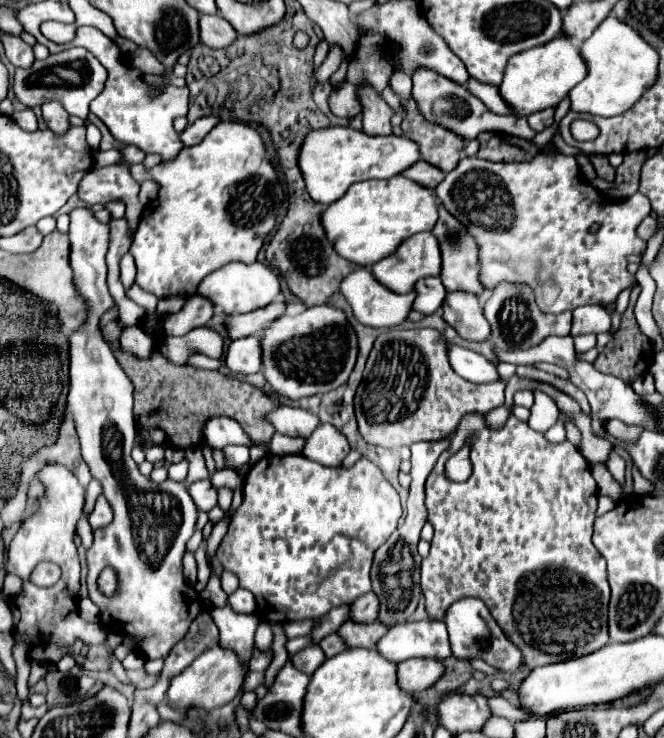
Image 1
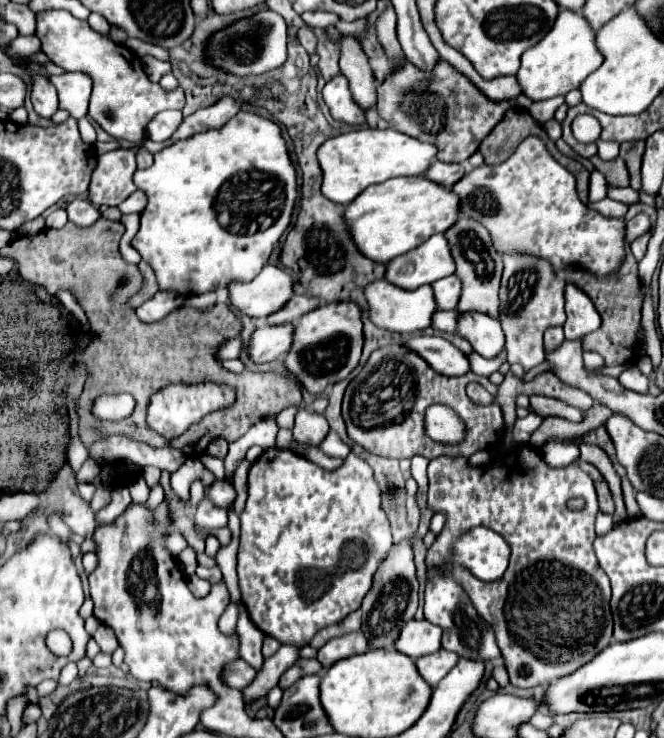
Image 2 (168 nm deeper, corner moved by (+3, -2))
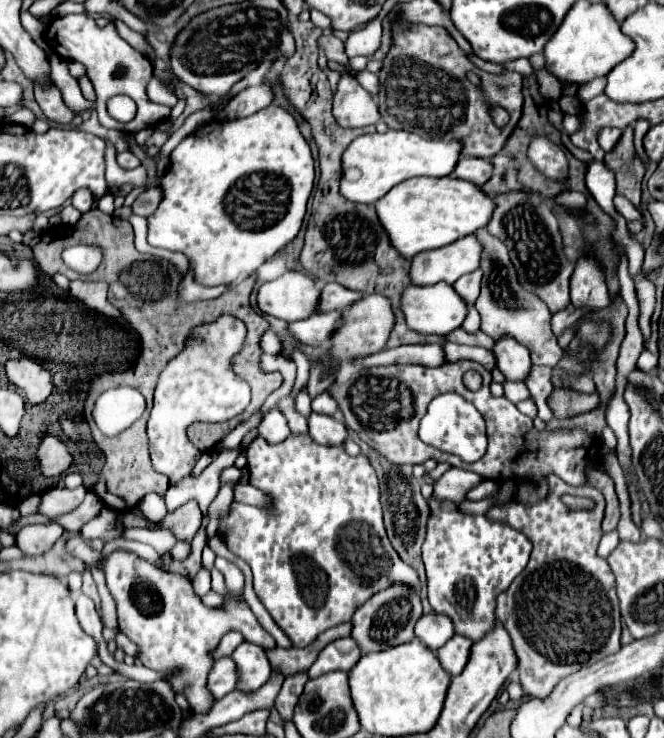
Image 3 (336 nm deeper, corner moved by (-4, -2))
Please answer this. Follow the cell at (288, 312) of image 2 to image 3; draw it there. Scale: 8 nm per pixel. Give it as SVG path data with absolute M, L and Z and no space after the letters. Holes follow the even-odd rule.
M337 282L325 284L323 294L321 294L321 306L319 312L329 312L329 310L349 310L351 304L355 304L357 300L361 300L365 294L357 292L357 290L349 290Z

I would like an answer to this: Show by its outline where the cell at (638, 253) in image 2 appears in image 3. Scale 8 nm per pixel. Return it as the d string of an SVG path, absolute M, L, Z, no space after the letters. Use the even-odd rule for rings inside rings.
M615 194L615 198L613 198L613 204L615 204L615 208L617 208L617 212L621 212L623 216L625 216L625 220L641 220L641 214L639 214L639 210L635 210L635 206L625 198L625 196L621 196L621 194Z

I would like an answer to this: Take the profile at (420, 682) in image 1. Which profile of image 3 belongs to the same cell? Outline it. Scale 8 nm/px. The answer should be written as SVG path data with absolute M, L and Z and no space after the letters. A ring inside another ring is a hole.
M455 634L445 646L441 646L441 648L437 650L437 656L439 656L441 664L443 664L447 670L451 670L453 676L457 676L457 674L463 672L467 660L469 660L471 646L473 646L473 642L471 642L469 638Z

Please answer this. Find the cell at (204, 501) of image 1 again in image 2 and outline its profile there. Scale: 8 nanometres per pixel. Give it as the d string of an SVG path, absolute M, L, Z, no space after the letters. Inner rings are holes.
M216 480L216 482L212 482L212 484L206 488L206 498L212 500L216 506L228 508L228 506L234 502L236 492L234 492L234 488L232 488L228 482Z

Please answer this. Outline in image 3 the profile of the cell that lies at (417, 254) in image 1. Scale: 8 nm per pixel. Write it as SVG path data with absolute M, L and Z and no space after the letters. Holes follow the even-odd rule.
M465 236L445 248L427 250L413 258L411 278L417 286L437 282L457 282L463 274L479 268L483 244L475 236Z

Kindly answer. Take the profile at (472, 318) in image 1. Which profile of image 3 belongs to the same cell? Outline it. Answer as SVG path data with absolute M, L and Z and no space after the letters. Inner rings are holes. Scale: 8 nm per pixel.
M505 338L505 342L495 344L495 358L499 370L511 382L525 382L531 372L529 350L519 342L513 342L513 338Z

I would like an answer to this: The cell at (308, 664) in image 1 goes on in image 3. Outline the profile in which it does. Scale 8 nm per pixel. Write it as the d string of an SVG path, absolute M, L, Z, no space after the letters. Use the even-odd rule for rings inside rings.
M307 672L297 674L297 678L285 678L285 682L281 684L281 690L275 698L275 708L285 722L293 720L293 708L295 708L299 696L301 696L305 682L307 682Z

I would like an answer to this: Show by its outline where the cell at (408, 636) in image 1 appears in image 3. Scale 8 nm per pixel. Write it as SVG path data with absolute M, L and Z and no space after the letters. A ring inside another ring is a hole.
M429 614L423 616L415 626L415 636L427 644L431 650L441 648L449 638L455 636L453 622L445 614Z

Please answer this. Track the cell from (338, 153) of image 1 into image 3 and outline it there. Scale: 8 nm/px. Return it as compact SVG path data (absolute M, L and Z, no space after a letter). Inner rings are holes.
M389 130L385 134L365 134L355 138L343 154L343 178L341 194L347 200L361 204L375 204L383 198L393 186L415 176L449 176L461 156L463 142L443 142L443 140L425 140L413 132Z

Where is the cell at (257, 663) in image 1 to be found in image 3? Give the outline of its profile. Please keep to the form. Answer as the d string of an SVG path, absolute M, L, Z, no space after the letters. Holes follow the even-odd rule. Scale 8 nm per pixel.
M221 658L209 670L207 688L213 694L213 698L223 698L225 694L235 690L235 678L237 678L237 672L233 670L233 660Z

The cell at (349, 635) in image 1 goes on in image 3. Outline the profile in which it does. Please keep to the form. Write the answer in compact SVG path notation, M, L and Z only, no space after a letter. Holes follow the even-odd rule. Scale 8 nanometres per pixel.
M347 636L347 638L333 640L321 650L315 664L309 668L309 678L317 678L333 670L349 672L359 662L359 658L361 658L361 650L357 650L357 644L353 642L353 638Z

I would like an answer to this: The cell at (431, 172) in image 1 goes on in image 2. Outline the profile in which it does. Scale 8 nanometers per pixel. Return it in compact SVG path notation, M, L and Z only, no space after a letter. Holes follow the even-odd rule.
M434 160L430 164L430 168L424 172L424 178L432 180L440 186L446 186L446 188L450 188L462 176L464 176L464 168L460 164L444 164L444 162L438 162L438 160Z

